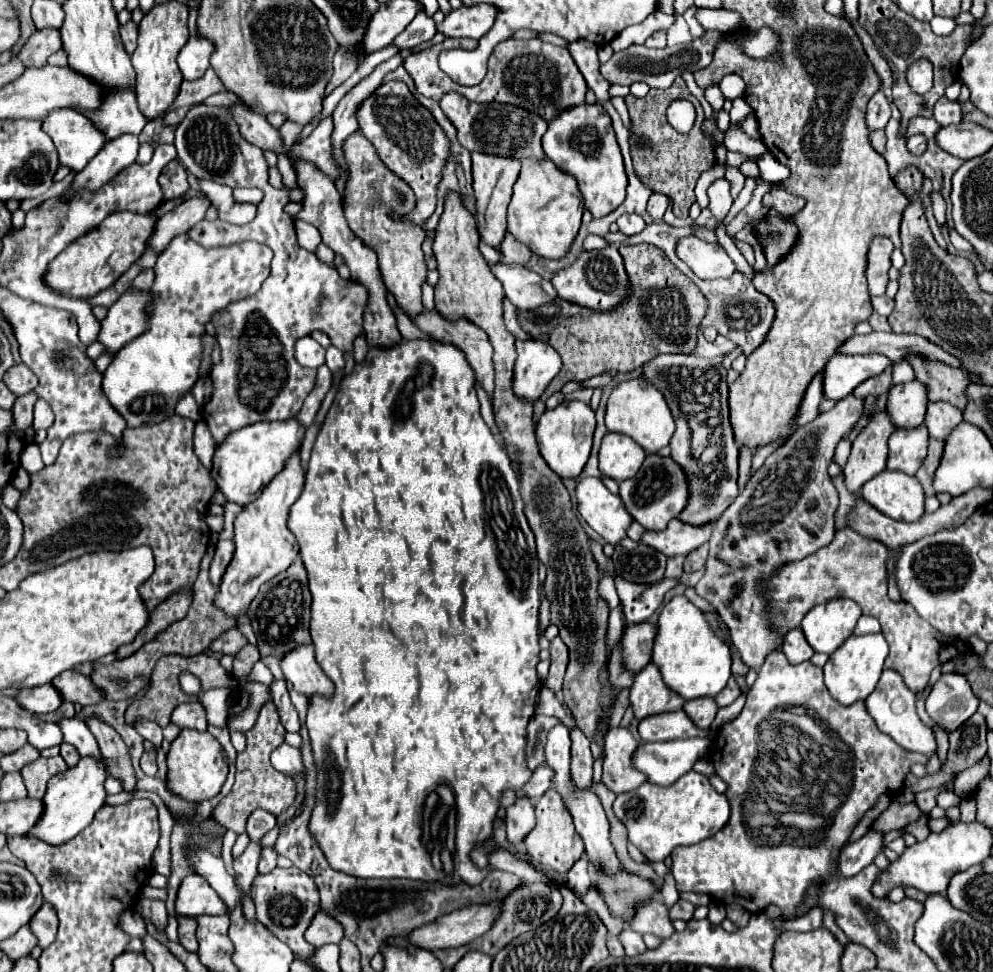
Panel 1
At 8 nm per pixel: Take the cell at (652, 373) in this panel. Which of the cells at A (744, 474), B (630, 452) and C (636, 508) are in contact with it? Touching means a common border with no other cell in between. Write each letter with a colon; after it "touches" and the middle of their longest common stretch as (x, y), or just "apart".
A: touches (737, 470)
B: apart
C: touches (687, 482)

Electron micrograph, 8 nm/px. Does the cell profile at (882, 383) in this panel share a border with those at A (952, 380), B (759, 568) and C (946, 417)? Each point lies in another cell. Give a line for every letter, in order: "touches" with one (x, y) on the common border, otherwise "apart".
A: apart
B: touches (857, 396)
C: apart

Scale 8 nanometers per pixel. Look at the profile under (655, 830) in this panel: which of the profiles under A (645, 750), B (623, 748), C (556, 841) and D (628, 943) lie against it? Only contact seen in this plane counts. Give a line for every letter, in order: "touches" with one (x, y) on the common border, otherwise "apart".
A: touches (671, 783)
B: touches (632, 790)
C: apart
D: apart

